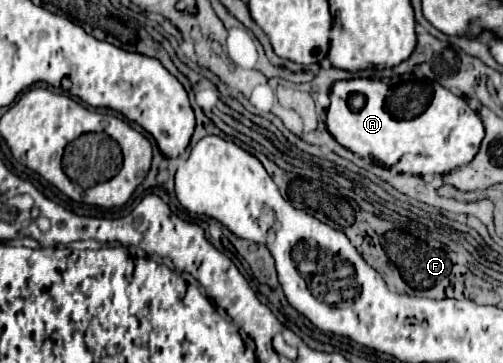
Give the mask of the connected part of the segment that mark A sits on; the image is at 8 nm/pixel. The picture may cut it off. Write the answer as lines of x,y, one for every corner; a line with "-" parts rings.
412,74
394,78
354,78
336,82
330,94
330,108
326,112
328,132
350,152
370,158
382,168
394,168
402,174
444,174
458,166
472,162
484,138
484,124
480,116
456,94
438,82
416,78

